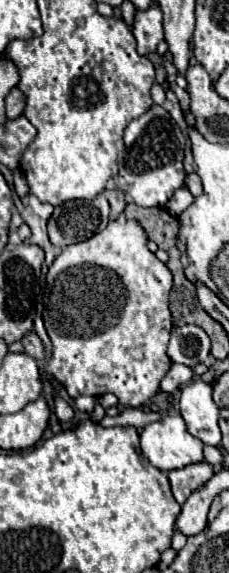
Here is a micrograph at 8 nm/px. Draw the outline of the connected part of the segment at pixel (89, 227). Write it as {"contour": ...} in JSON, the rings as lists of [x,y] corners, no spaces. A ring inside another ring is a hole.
{"contour":[[[104,190],[94,200],[72,200],[72,202],[60,204],[56,206],[54,214],[48,220],[48,238],[54,246],[60,246],[60,248],[84,242],[94,234],[102,232],[108,226],[108,222],[116,220],[122,214],[124,206],[126,206],[126,200],[120,190]]]}

